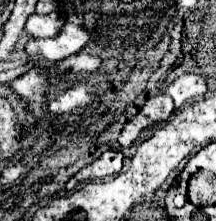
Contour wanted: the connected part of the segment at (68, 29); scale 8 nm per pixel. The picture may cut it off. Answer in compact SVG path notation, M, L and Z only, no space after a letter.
M67 22L63 26L63 32L59 32L59 36L29 40L25 46L25 52L35 62L41 62L41 60L59 62L63 58L77 54L87 42L89 42L89 34L85 32L85 28L81 24Z

